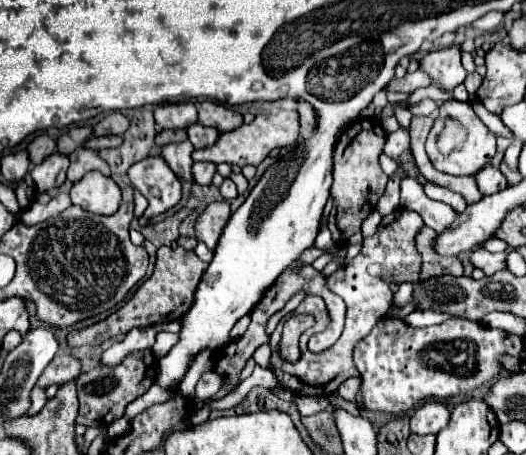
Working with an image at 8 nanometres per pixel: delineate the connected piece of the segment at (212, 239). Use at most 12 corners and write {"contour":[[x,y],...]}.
{"contour":[[226,200],[208,204],[194,224],[196,240],[214,250],[228,218]]}

